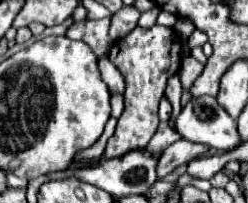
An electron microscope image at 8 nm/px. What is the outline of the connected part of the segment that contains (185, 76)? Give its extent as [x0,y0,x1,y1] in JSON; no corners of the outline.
[178,57,202,89]

